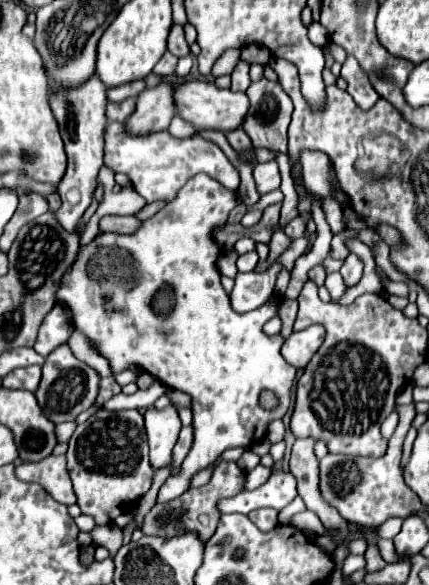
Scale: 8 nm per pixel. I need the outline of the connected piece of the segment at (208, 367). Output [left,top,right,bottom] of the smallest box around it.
[56,174,296,502]

